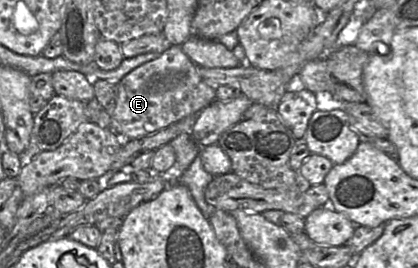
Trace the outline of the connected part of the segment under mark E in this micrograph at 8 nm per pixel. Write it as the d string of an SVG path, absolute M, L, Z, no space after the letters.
M172 45L156 59L148 61L125 75L119 82L111 129L123 140L134 140L154 134L185 117L197 114L216 100L216 89L206 84L197 66L181 46Z

